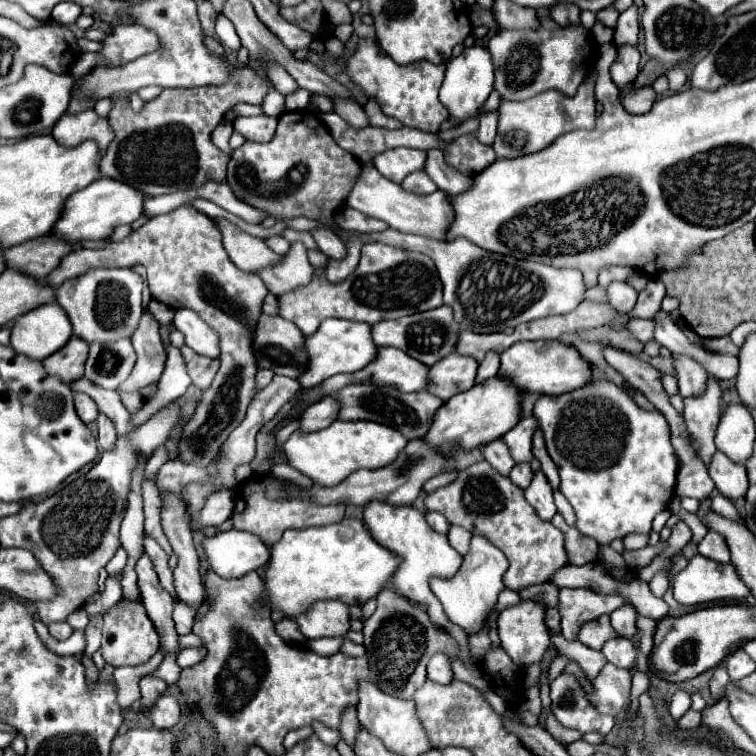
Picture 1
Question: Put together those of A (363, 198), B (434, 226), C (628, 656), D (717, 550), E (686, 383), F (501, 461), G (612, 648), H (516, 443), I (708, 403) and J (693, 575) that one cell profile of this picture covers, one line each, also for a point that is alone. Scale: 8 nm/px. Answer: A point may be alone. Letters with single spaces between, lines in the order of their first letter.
A B
C G
D
E
F
H
I
J

